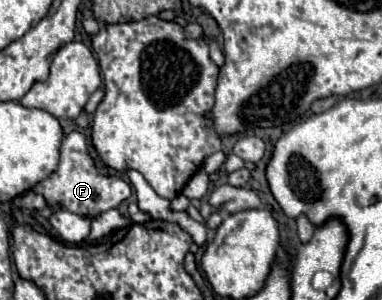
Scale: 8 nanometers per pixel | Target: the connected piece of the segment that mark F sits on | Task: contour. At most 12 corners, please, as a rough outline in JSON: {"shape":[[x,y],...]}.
{"shape":[[80,131],[34,187],[50,209],[88,219],[118,209],[130,185],[100,175]]}

